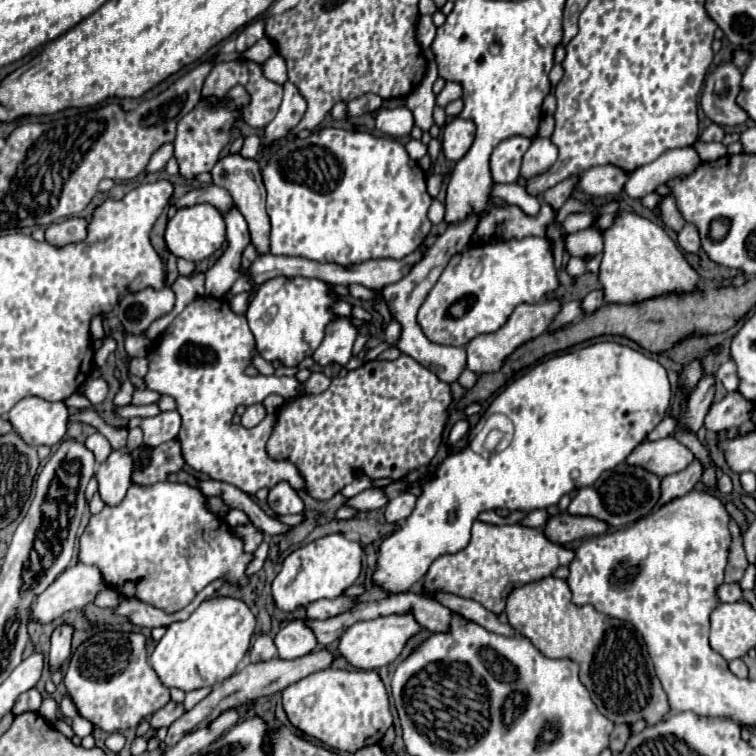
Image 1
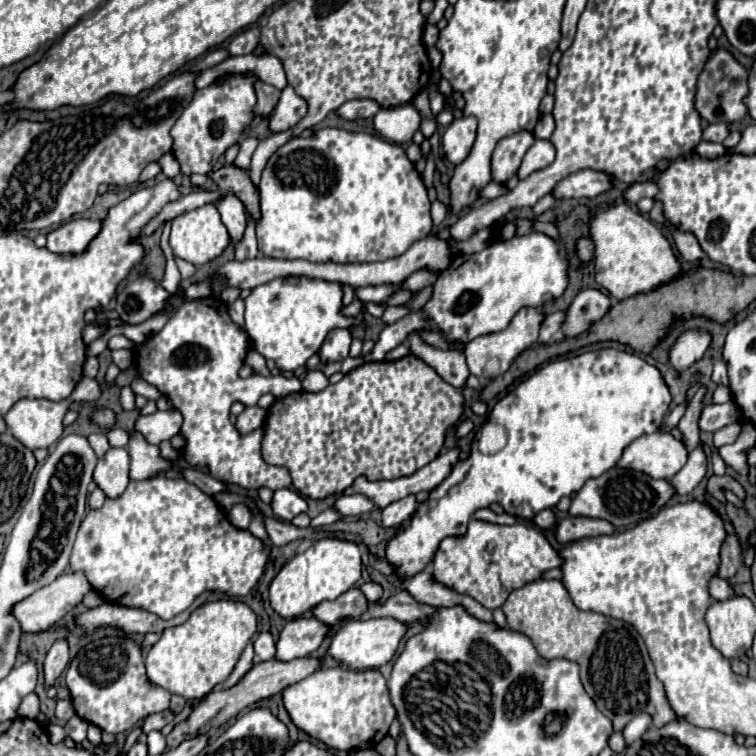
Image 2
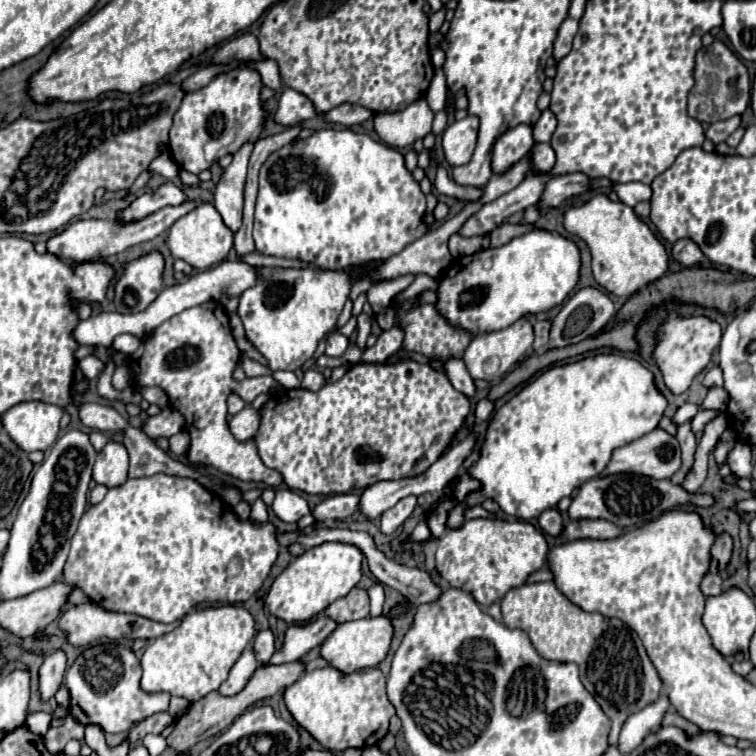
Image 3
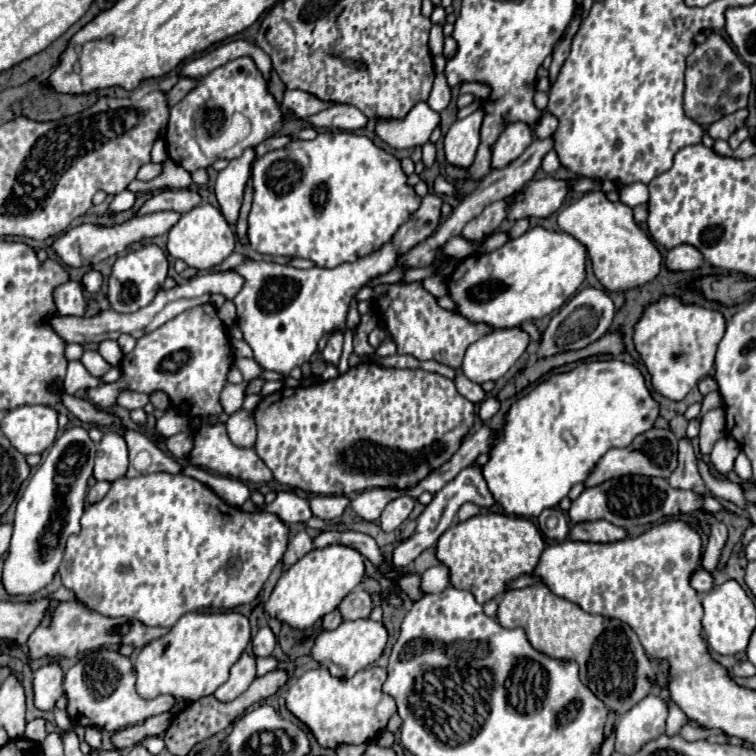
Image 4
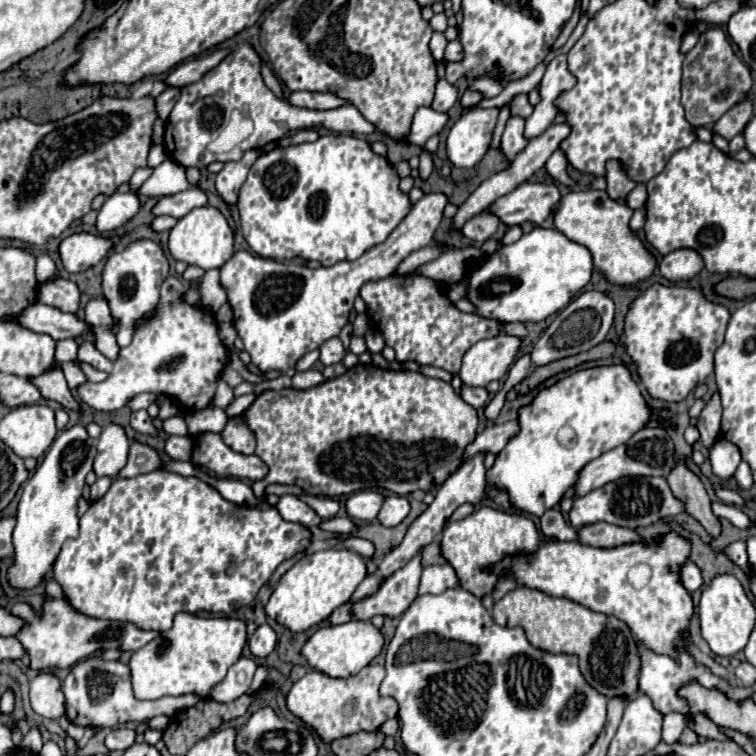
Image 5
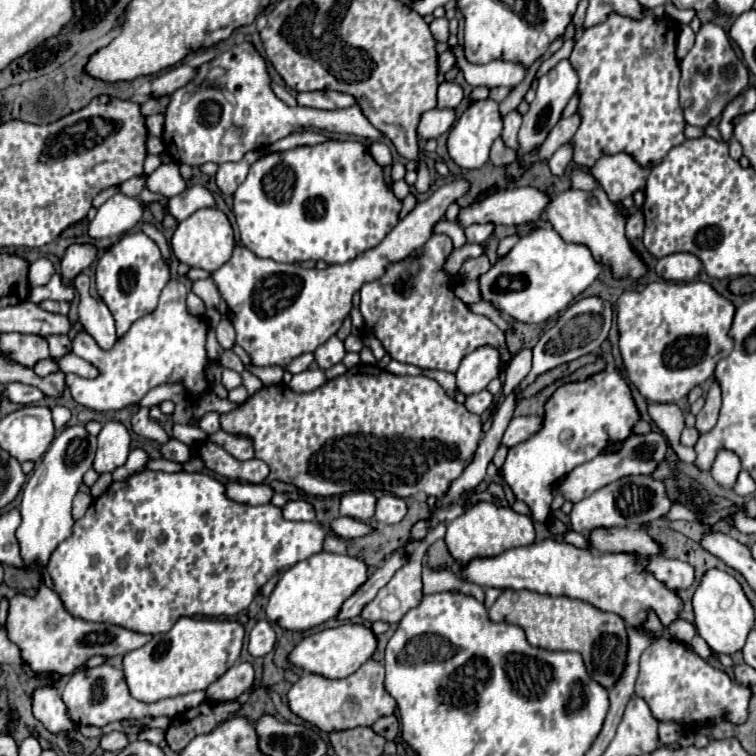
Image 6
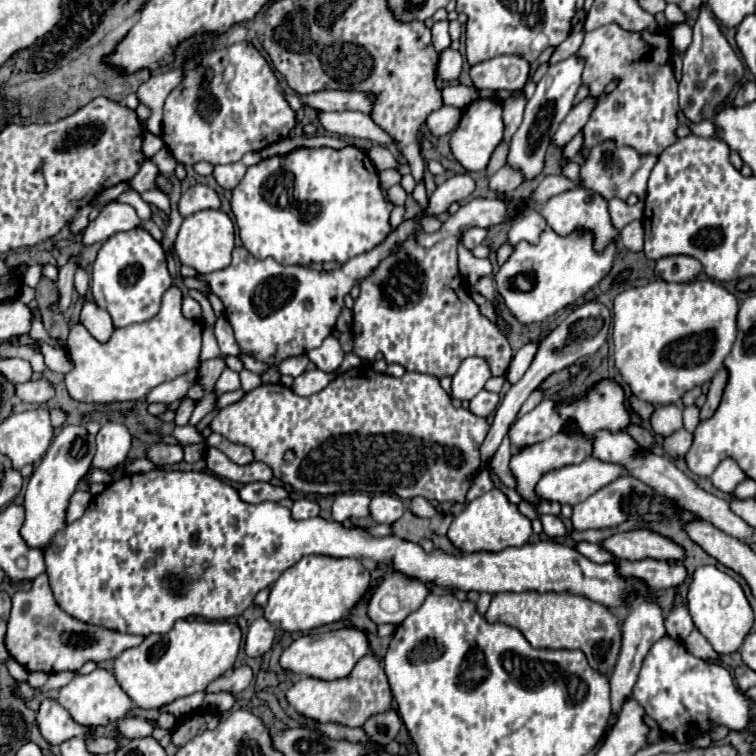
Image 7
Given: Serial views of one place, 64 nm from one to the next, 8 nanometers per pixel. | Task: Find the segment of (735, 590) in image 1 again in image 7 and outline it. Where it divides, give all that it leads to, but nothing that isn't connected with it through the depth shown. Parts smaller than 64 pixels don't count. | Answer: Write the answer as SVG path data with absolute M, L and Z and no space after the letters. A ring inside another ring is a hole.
M646 558L646 560L622 560L620 562L620 574L622 576L634 576L644 580L650 588L654 590L668 590L668 588L678 588L680 584L684 584L688 580L688 570L684 564L678 562L664 562L664 560L654 560L654 558Z

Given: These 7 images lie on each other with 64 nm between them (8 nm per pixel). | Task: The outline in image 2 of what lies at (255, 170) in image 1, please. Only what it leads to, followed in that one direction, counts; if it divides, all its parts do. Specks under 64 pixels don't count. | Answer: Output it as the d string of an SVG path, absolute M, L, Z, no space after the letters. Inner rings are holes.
M224 164L222 168L210 172L210 178L218 184L220 190L232 190L232 194L244 202L246 214L250 214L254 222L260 218L260 190L250 180L248 168L236 170L236 164Z

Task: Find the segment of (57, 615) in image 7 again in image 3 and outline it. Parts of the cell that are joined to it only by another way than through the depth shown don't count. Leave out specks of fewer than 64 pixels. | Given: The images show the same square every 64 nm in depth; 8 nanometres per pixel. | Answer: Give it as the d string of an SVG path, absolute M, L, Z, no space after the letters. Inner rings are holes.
M80 604L80 606L72 606L66 608L60 616L60 628L66 630L70 644L74 646L82 646L82 644L90 644L98 638L110 638L110 640L118 640L118 638L128 638L128 640L138 640L138 638L158 638L170 630L174 630L180 624L180 620L172 622L172 624L162 624L162 622L152 622L150 618L140 618L138 614L116 614L112 610L104 610L102 606L92 604Z

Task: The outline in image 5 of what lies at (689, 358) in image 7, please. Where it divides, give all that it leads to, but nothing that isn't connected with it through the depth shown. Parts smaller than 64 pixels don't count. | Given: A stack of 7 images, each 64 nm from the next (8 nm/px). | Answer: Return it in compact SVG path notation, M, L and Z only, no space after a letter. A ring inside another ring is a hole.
M654 284L640 294L626 316L628 356L638 366L642 388L666 402L684 400L714 370L714 352L724 342L730 312L708 302L698 290Z

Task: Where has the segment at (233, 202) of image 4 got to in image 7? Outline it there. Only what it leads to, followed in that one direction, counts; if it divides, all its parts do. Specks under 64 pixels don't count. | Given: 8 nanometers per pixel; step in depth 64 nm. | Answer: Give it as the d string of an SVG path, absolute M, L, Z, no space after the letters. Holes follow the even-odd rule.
M248 152L248 154L244 154L238 162L216 166L216 168L214 168L214 178L216 178L216 182L218 182L224 190L234 190L234 188L240 184L240 180L244 178L246 170L248 170L252 164L258 164L260 160L262 160L260 152Z

